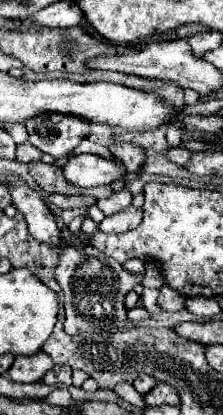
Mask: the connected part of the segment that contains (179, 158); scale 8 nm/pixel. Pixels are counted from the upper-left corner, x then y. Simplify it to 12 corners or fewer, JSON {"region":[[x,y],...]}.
{"region":[[168,149],[168,159],[178,165],[184,165],[192,159],[192,151]]}

